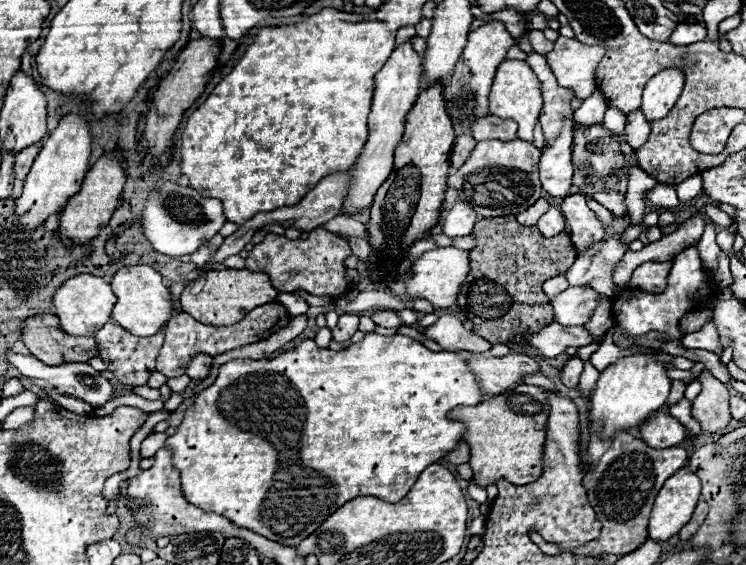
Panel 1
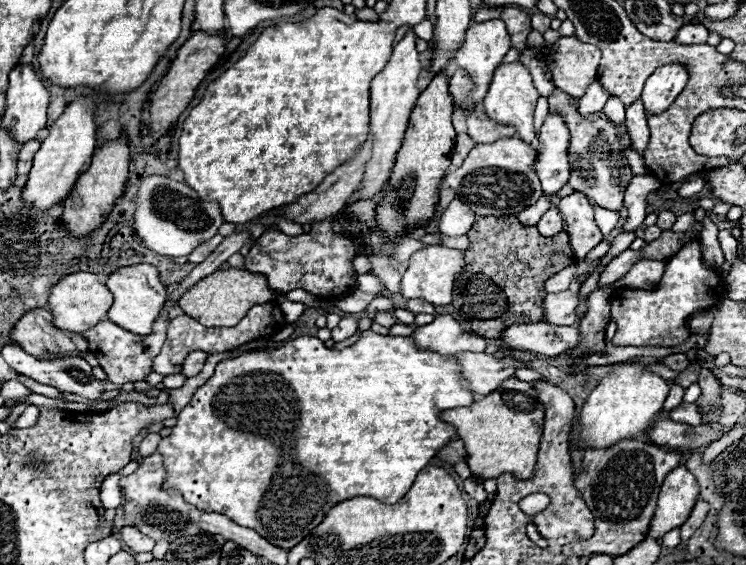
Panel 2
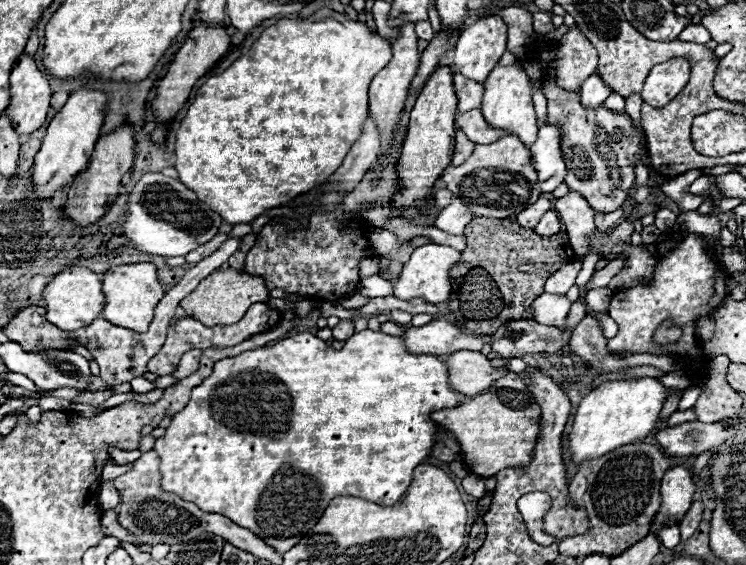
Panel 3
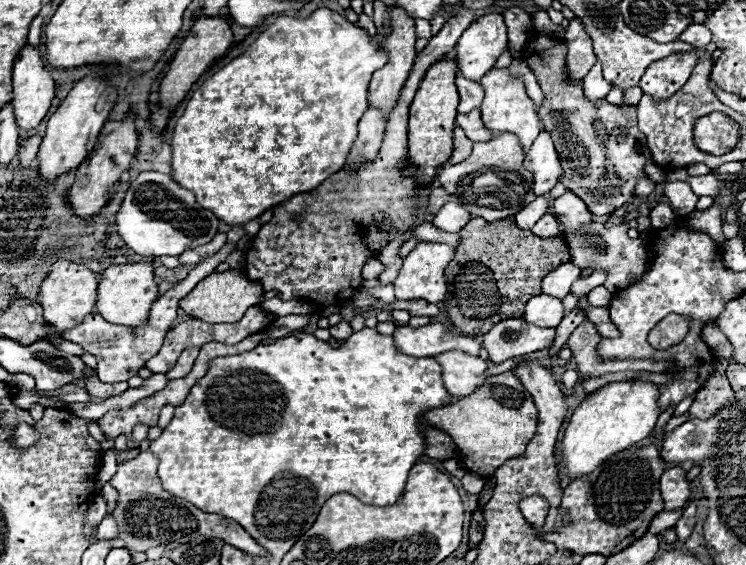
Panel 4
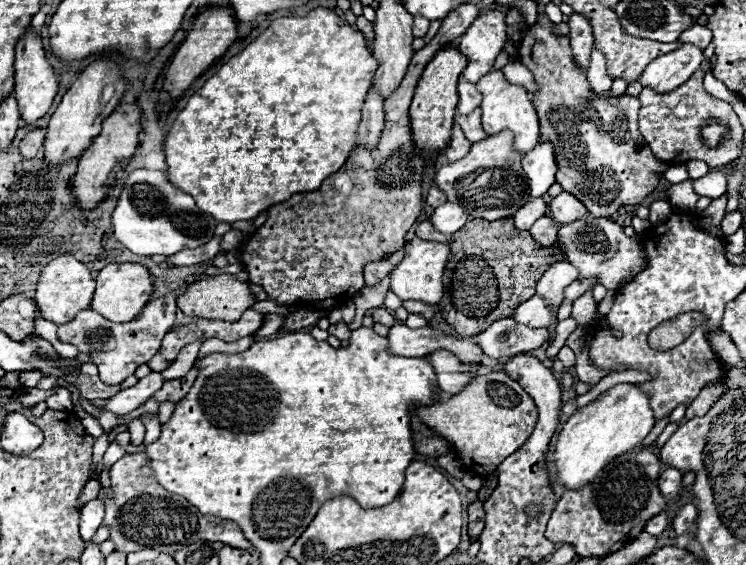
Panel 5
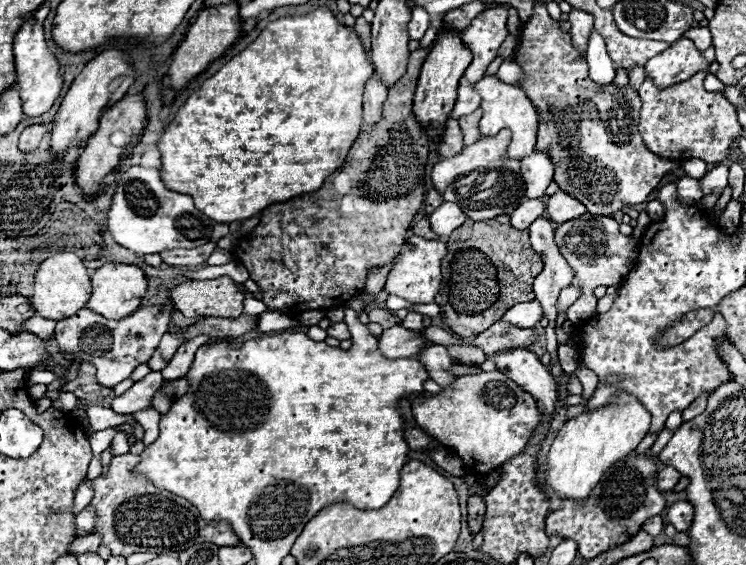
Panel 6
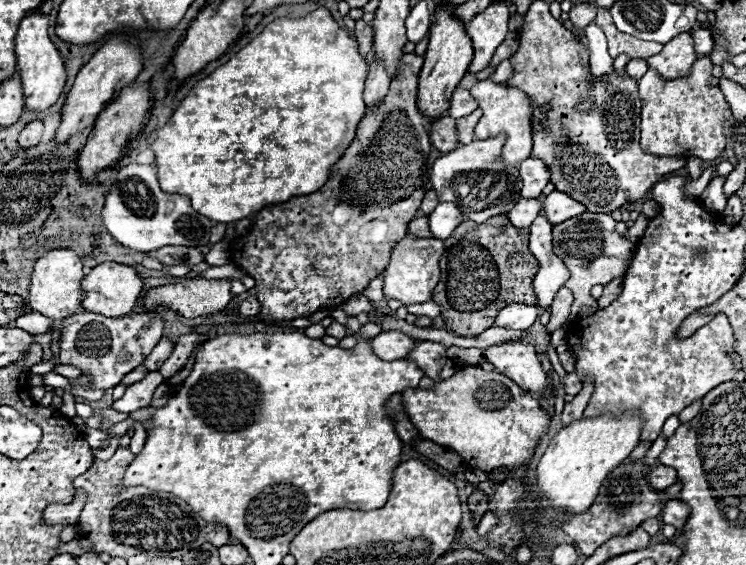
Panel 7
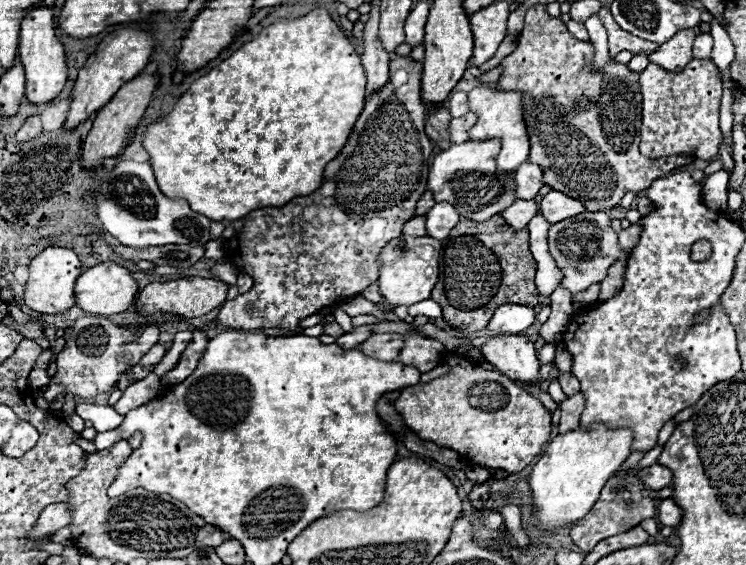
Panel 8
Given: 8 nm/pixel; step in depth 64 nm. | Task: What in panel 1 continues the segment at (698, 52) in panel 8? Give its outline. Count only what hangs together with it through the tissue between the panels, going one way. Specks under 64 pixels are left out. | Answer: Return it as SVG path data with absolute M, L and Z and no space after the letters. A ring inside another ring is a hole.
M678 24L668 42L674 46L688 46L704 38L706 38L706 28L702 24Z

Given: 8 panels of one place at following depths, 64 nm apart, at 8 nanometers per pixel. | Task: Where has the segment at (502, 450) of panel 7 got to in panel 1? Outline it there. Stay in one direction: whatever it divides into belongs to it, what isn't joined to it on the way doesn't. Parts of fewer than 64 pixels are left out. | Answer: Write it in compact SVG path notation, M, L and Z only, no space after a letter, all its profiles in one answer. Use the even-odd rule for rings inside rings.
M530 384L512 386L500 396L490 396L478 406L458 406L450 418L466 424L466 442L470 444L470 466L474 470L472 484L486 488L506 478L512 484L536 482L542 474L542 456L548 422L548 394Z

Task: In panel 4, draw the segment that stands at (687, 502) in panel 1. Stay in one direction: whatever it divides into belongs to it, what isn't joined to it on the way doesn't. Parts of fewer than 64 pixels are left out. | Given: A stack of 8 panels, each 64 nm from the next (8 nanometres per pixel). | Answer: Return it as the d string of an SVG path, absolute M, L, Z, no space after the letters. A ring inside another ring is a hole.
M676 466L662 474L660 490L664 498L664 510L684 510L690 498L690 482L686 480L686 470Z

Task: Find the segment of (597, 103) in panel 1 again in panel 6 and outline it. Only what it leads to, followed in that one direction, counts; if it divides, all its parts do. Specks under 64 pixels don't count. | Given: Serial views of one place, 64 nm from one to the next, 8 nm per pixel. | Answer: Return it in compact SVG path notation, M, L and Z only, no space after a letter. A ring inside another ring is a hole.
M592 32L590 42L588 42L588 52L586 52L586 60L588 60L588 68L590 68L590 80L596 82L598 86L606 86L614 80L614 68L612 68L612 60L606 54L606 46L604 40L600 38L600 34Z

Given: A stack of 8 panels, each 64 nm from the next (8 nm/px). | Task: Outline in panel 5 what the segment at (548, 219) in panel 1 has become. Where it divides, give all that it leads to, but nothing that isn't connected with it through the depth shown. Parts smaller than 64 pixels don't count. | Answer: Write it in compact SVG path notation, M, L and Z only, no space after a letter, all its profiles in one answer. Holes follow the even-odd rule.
M544 216L534 222L534 226L530 228L530 234L534 236L536 242L540 242L540 246L552 246L556 242L558 230L560 230L558 224L550 216Z

